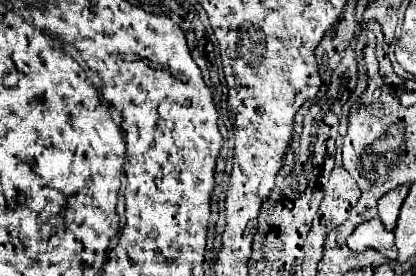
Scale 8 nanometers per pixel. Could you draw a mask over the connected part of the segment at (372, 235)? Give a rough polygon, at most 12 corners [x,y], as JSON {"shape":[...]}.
{"shape":[[378,217],[358,225],[348,237],[352,251],[378,249],[398,257],[394,231]]}

